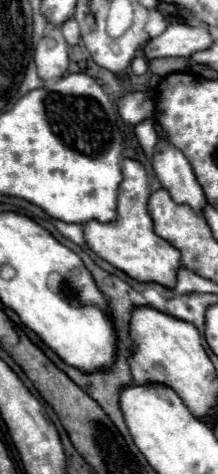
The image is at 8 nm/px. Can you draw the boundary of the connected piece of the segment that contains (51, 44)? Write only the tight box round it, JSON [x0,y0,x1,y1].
[34,24,68,80]

